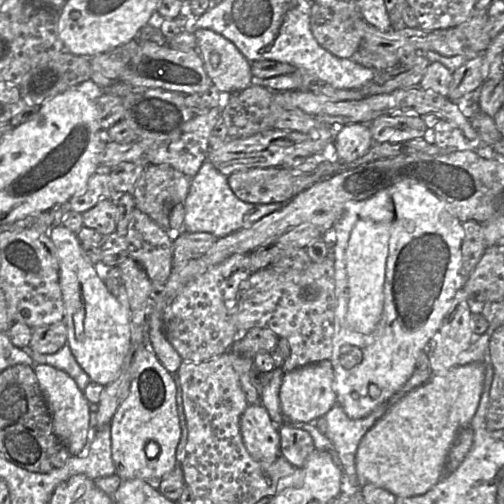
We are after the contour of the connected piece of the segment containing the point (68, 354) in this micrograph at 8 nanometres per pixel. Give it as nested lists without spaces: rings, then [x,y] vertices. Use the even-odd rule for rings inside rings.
[[[67,343],[54,354],[39,354],[28,348],[25,350],[36,365],[47,364],[67,373],[83,393],[86,386],[91,382],[89,376],[77,363]]]

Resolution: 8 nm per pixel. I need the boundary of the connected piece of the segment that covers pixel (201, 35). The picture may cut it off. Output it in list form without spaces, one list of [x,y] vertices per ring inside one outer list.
[[[204,28],[194,34],[205,72],[222,94],[241,91],[251,85],[251,62],[230,40]]]

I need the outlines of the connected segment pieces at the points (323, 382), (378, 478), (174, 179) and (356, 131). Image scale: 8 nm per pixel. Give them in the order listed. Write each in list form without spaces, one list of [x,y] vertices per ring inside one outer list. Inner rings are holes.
[[[330,360],[308,364],[283,374],[279,391],[280,408],[285,422],[304,422],[315,424],[335,404],[333,390],[334,371]]]
[[[473,362],[458,365],[433,376],[393,404],[362,437],[355,456],[359,490],[365,484],[384,488],[396,497],[425,494],[444,476],[449,450],[459,431],[470,425],[484,387],[485,365]]]
[[[166,164],[147,165],[132,191],[135,207],[148,215],[163,230],[169,230],[169,214],[172,208],[183,203],[189,193],[191,179]]]
[[[367,123],[346,124],[337,129],[334,146],[338,162],[351,163],[365,155],[374,144]]]

